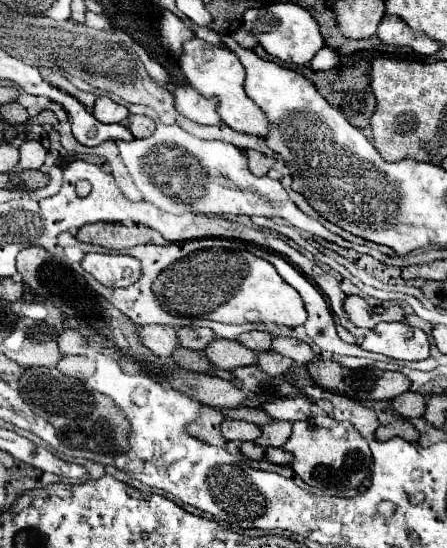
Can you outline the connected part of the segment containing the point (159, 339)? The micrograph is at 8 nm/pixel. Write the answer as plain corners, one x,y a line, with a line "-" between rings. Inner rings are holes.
148,325
140,327
140,337
142,343
160,357
172,357
172,353
180,347
180,339
176,329
166,327
166,325

